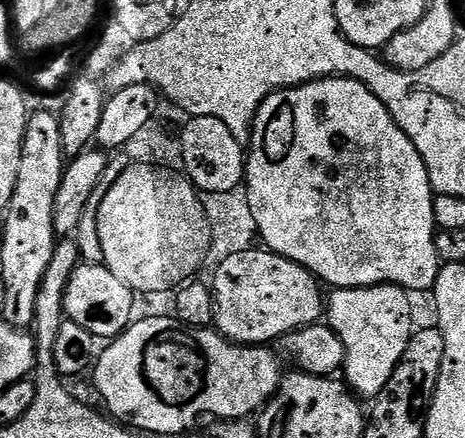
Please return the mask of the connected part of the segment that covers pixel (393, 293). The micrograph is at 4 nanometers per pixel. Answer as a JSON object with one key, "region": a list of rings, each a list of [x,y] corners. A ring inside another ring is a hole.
{"region":[[[396,286],[338,288],[327,296],[327,323],[345,347],[344,383],[358,397],[376,397],[403,358],[415,331],[410,293]]]}

